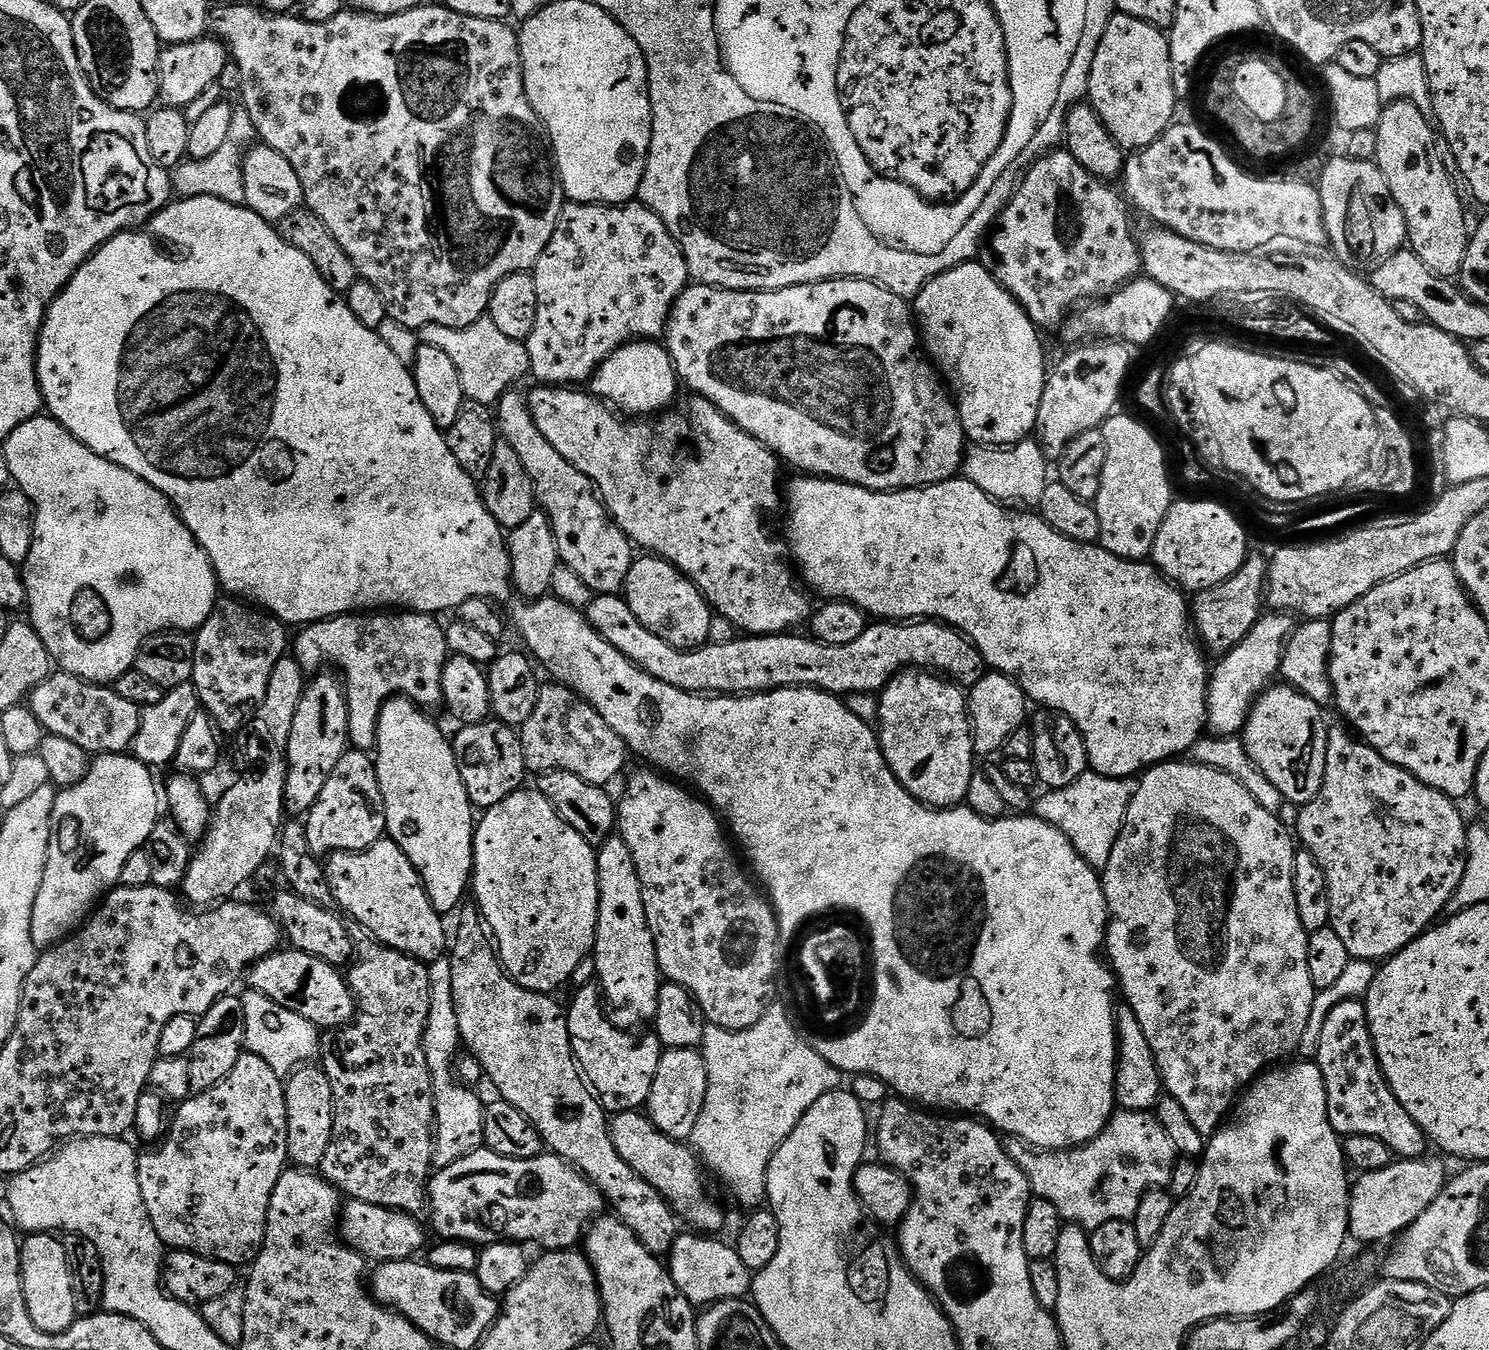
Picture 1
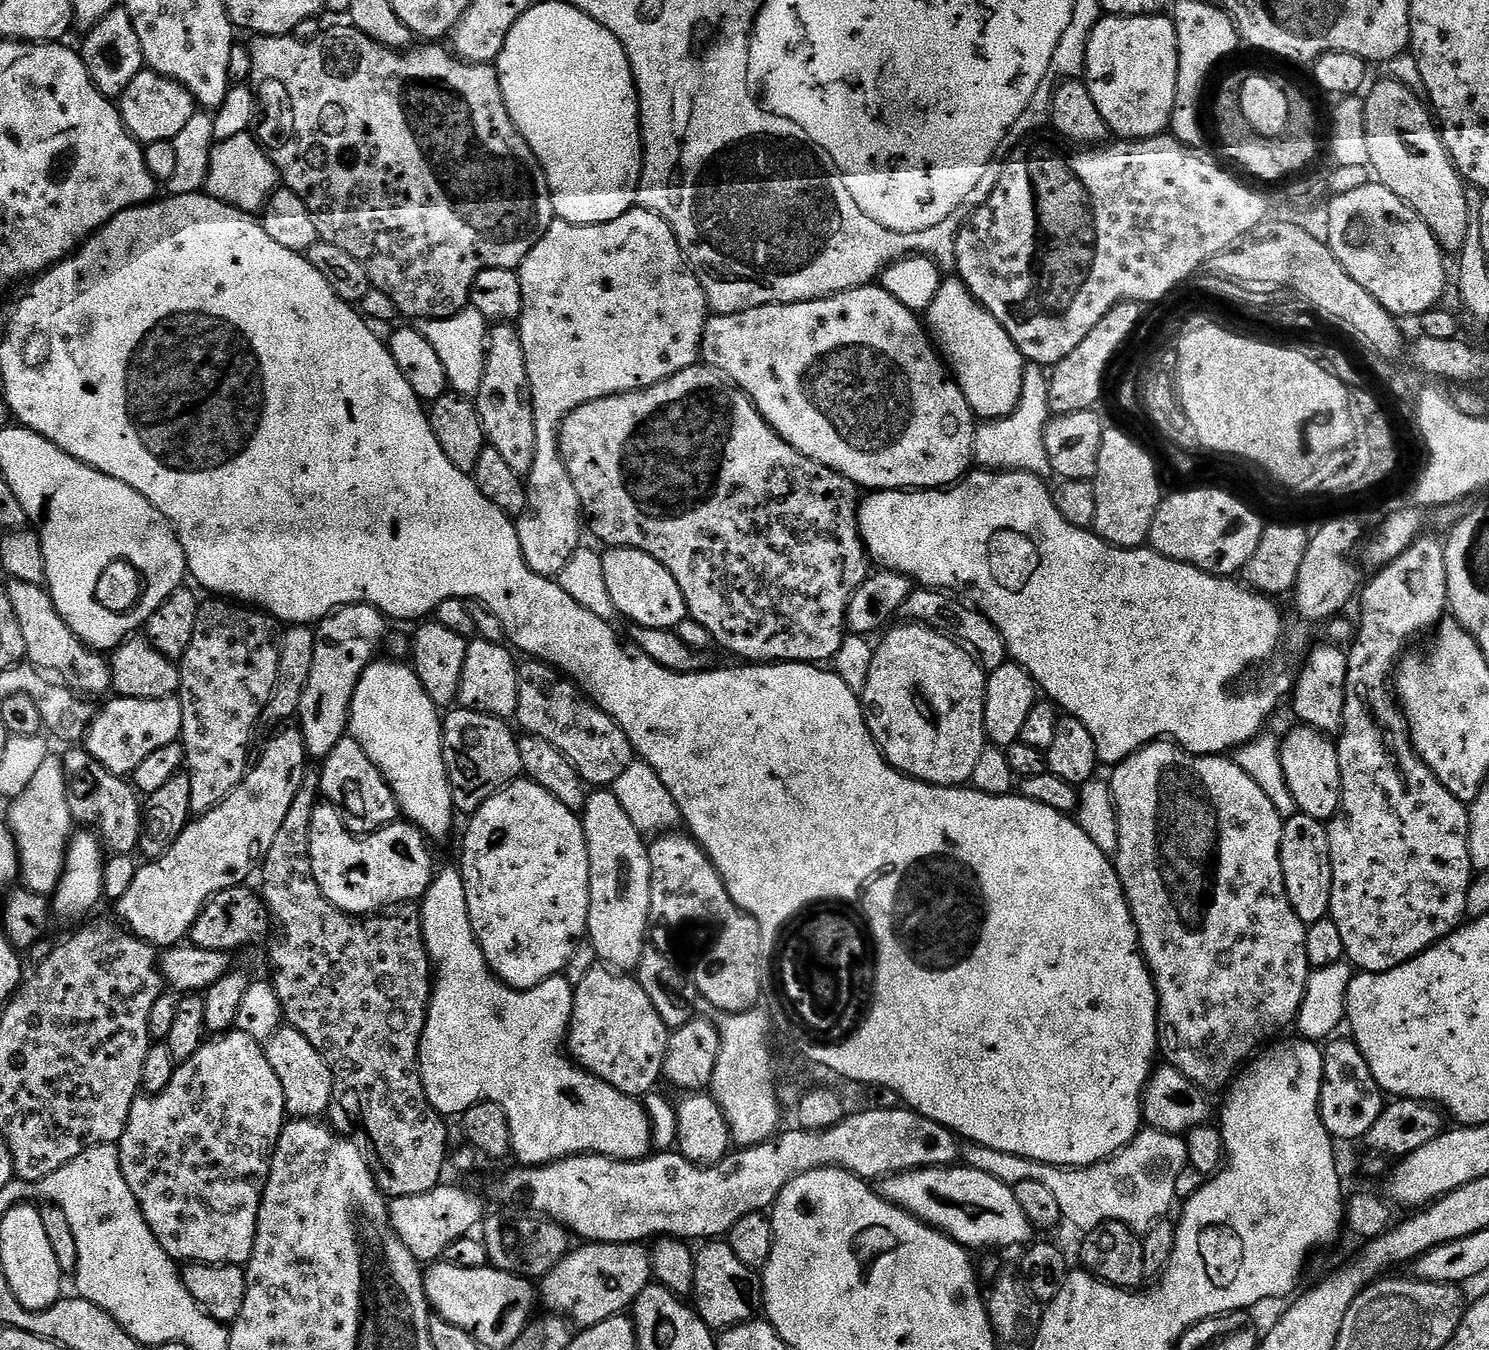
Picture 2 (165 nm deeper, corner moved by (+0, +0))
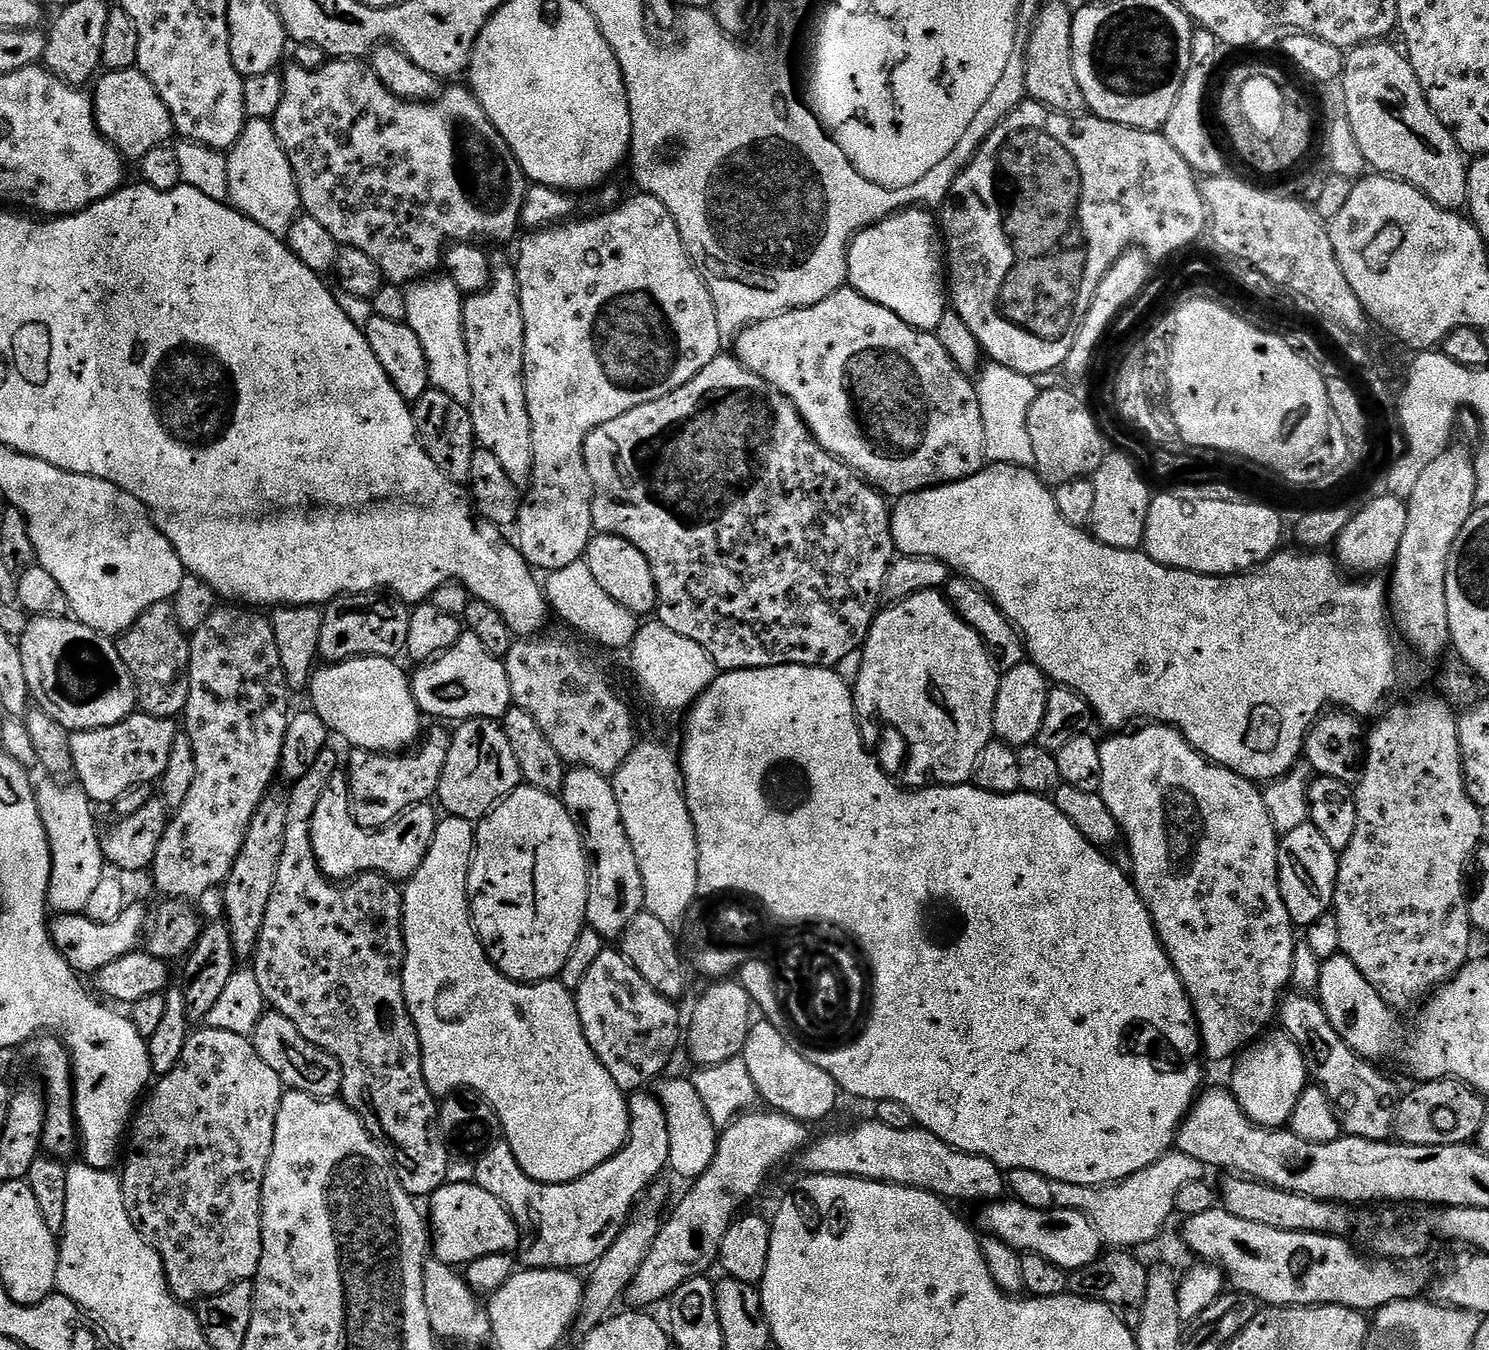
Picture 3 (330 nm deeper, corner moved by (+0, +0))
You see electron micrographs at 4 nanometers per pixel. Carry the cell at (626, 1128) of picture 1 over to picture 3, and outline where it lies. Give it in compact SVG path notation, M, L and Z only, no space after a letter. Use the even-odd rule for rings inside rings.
M445 815L437 823L434 838L430 842L430 850L426 858L422 858L422 866L418 866L416 873L406 881L402 888L404 893L404 997L414 1026L418 1030L424 1077L431 1092L440 1098L459 1093L456 1092L459 1088L469 1088L472 1091L469 1093L475 1094L496 1112L502 1136L504 1132L503 1139L510 1146L514 1158L518 1158L518 1166L522 1166L526 1175L543 1184L568 1184L572 1180L580 1180L586 1174L590 1174L590 1170L602 1166L602 1162L606 1162L624 1148L624 1143L628 1141L628 1131L632 1121L628 1113L628 1096L620 1089L618 1082L610 1078L606 1066L598 1062L598 1054L590 1050L590 1042L586 1042L586 1034L578 1018L576 997L566 986L560 984L559 979L542 980L538 984L517 984L516 981L503 976L488 961L482 942L476 937L476 928L472 924L472 910L468 899L468 875L472 865L472 854L475 851L476 833L473 821Z

